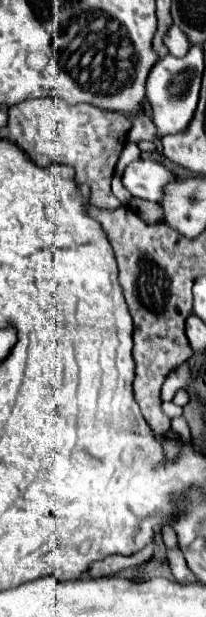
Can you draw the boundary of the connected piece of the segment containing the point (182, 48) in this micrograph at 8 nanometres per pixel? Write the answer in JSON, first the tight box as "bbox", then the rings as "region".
{"bbox":[164,25,190,57],"region":[[[172,25],[164,37],[164,45],[168,47],[168,51],[174,55],[174,57],[182,57],[188,49],[190,49],[190,41],[186,39],[186,35],[176,27]]]}

